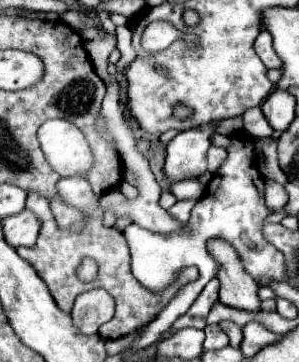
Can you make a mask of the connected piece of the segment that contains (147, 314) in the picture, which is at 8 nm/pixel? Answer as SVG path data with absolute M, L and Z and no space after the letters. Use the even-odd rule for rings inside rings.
M28 193L26 207L40 217L42 231L40 231L40 237L38 237L34 247L18 247L16 251L22 259L26 259L36 269L38 277L48 285L58 307L66 313L72 311L74 299L80 293L90 291L90 289L106 289L116 301L116 313L106 323L106 339L120 339L128 333L134 333L140 327L146 327L170 303L170 299L174 297L174 293L178 289L190 281L196 281L198 270L196 267L186 268L181 272L176 283L162 293L152 293L152 291L144 289L130 271L130 249L126 245L124 233L118 231L116 227L104 227L102 225L102 213L96 205L96 201L98 201L96 197L100 197L100 195L90 195L90 199L86 203L82 201L82 207L86 209L86 213L90 217L90 227L86 231L82 231L80 235L76 235L76 233L60 231L56 227L54 215L50 211L50 201L46 201L46 197L42 197L40 193ZM84 257L92 257L98 265L98 275L90 283L78 279L78 275L76 275L76 269Z

